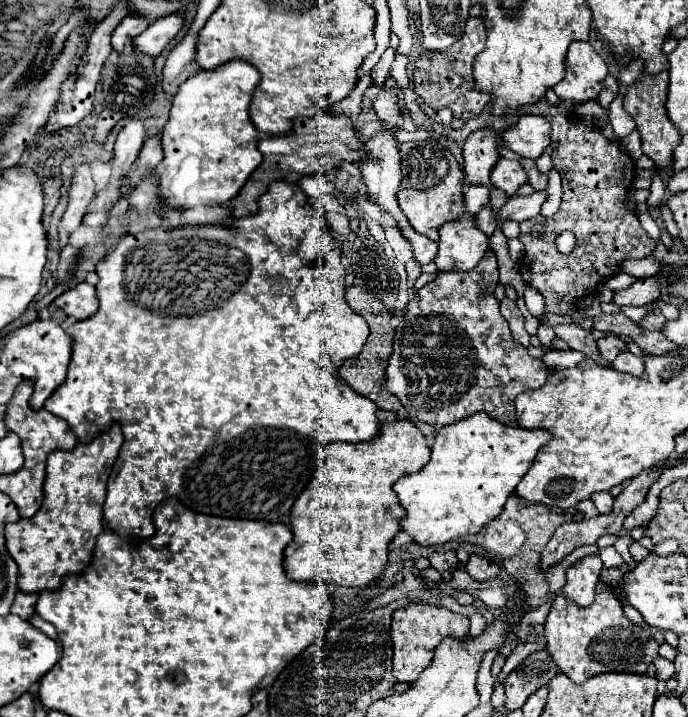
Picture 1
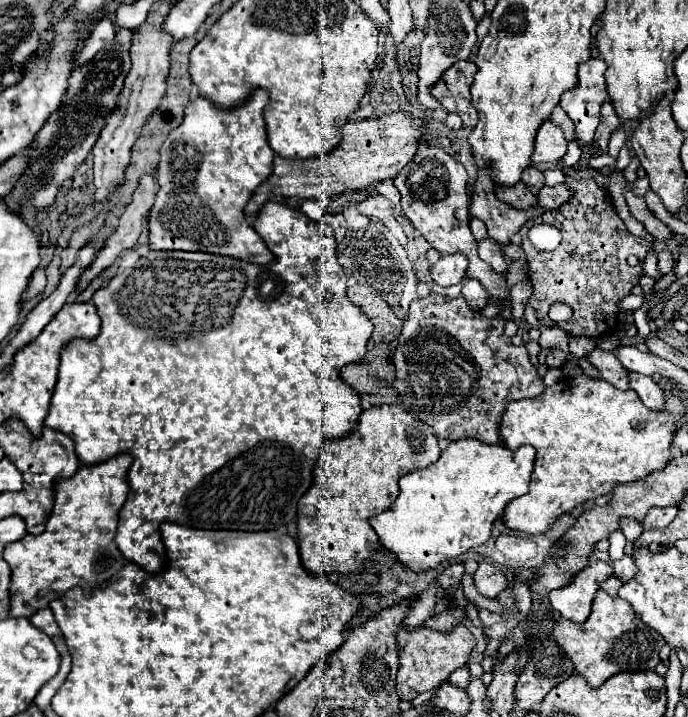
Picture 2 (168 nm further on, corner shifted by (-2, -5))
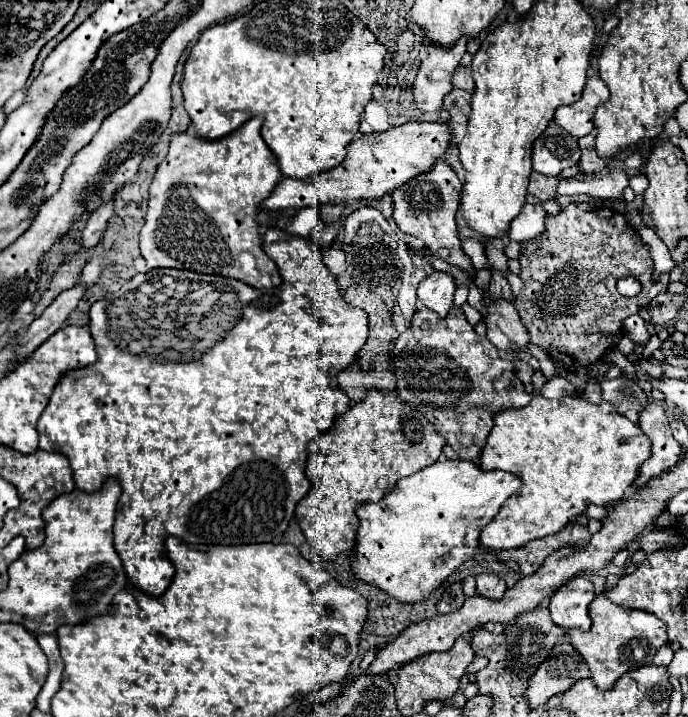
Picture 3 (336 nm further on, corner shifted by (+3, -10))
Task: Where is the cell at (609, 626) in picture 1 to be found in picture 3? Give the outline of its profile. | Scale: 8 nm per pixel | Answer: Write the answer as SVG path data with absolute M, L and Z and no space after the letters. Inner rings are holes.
M598 595L590 603L590 619L592 627L588 633L570 629L568 637L586 661L590 669L590 679L594 681L598 691L608 691L624 673L650 665L656 651L666 645L666 627L662 627L660 619L654 619L654 615L646 611L630 611L618 607L616 603L610 603L606 595Z

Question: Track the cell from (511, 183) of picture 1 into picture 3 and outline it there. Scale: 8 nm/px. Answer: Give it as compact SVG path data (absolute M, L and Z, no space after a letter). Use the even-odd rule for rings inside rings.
M526 203L522 207L522 213L510 223L508 237L510 241L526 241L534 239L544 231L544 207L542 205L530 205Z

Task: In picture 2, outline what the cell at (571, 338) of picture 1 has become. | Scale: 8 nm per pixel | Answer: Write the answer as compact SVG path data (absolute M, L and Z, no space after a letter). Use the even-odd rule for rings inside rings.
M595 348L589 356L589 362L601 372L601 378L607 380L609 384L613 384L615 388L619 390L629 390L629 370L615 358L613 352L605 352L605 350L599 350Z

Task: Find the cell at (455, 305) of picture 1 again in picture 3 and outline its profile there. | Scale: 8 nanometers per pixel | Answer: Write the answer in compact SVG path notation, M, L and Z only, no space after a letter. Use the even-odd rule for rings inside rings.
M454 307L440 319L430 309L416 311L410 329L404 331L394 345L398 397L414 405L460 459L474 463L480 461L488 433L494 427L494 415L510 407L526 407L534 399L514 373L516 357L490 355L490 351L496 349L476 335L460 307Z

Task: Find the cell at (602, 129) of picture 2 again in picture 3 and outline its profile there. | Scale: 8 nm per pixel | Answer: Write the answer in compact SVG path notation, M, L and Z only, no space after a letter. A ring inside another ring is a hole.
M596 129L592 133L588 133L586 137L582 137L578 143L580 143L580 151L582 151L582 157L580 157L580 169L584 173L594 173L594 171L600 171L604 167L610 165L612 157L600 157L596 153L596 147L594 147L594 141L596 141Z

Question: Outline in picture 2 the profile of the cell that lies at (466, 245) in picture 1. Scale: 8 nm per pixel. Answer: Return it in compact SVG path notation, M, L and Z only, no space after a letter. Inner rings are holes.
M443 254L437 264L431 266L431 280L439 286L453 286L463 280L467 272L467 258L463 254Z

